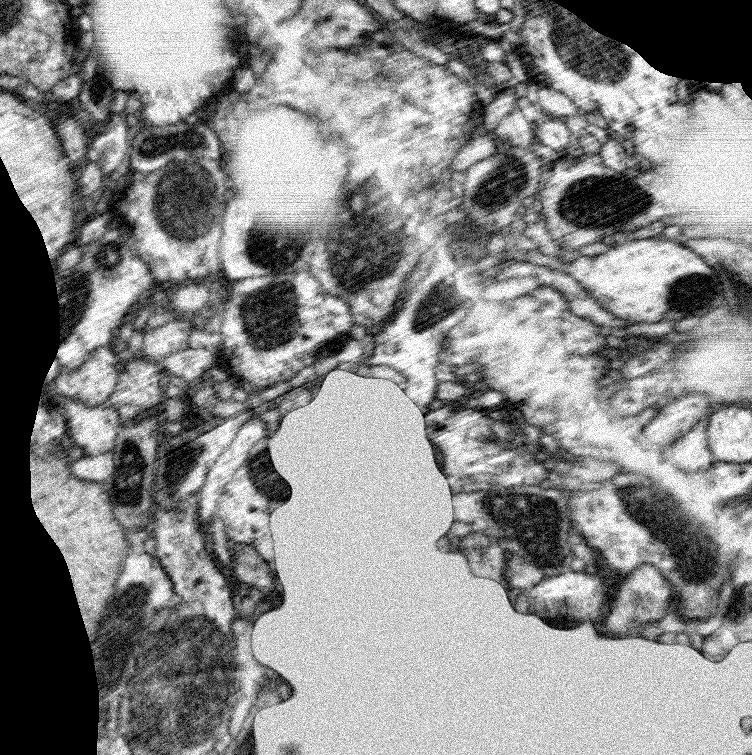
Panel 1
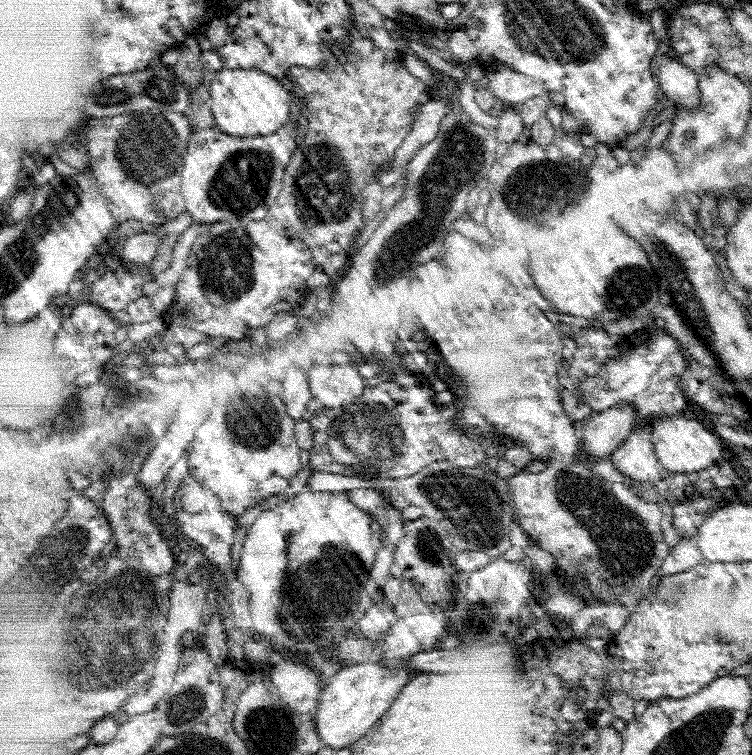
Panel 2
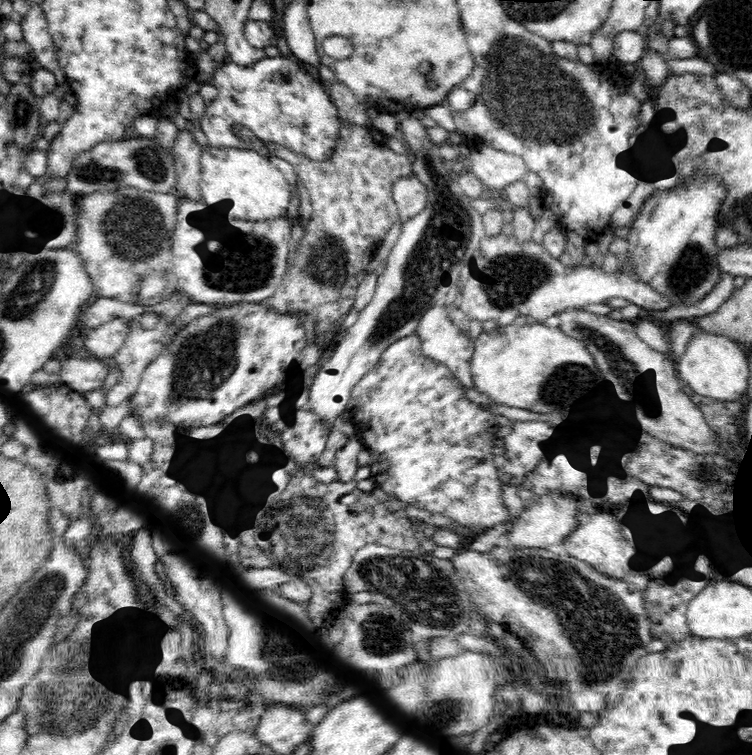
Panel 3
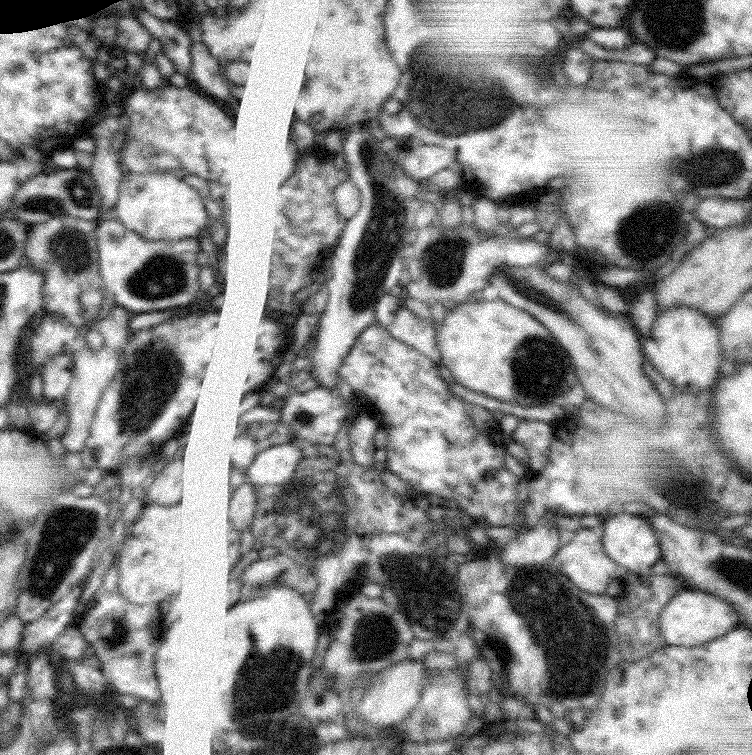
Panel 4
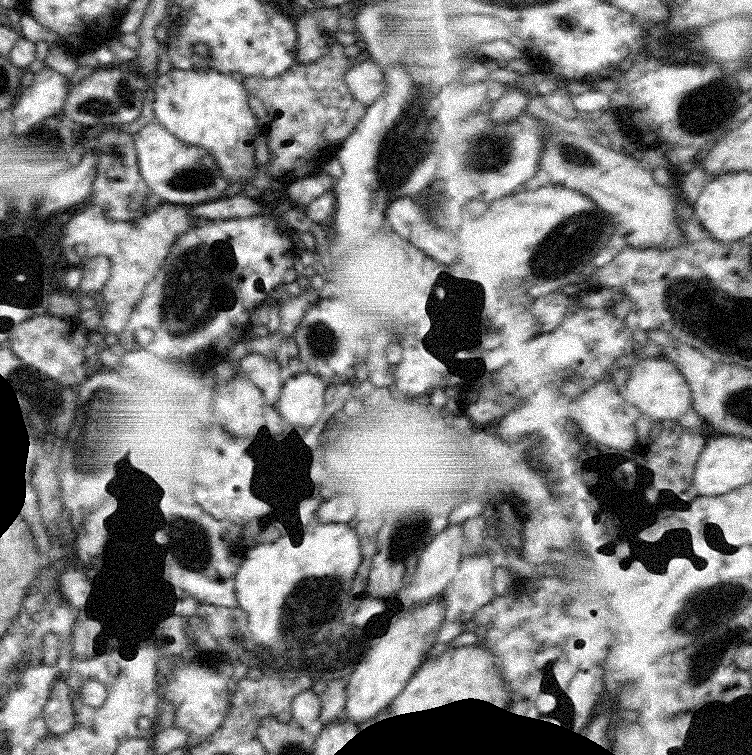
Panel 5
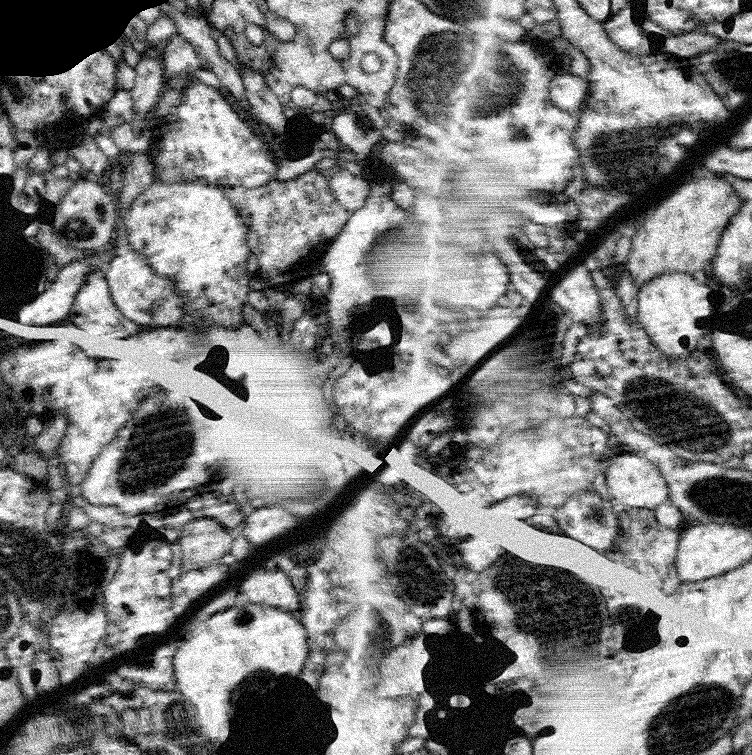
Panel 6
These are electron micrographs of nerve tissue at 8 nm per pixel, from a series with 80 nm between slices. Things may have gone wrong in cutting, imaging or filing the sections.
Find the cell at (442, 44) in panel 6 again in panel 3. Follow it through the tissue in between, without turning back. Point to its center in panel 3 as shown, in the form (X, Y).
(567, 122)

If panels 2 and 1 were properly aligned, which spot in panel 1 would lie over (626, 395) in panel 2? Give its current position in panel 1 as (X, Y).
(686, 396)

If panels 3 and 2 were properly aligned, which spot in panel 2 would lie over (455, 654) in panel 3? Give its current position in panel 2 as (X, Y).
(488, 571)

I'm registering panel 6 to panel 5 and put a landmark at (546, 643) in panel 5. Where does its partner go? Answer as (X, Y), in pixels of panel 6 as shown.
(517, 754)

